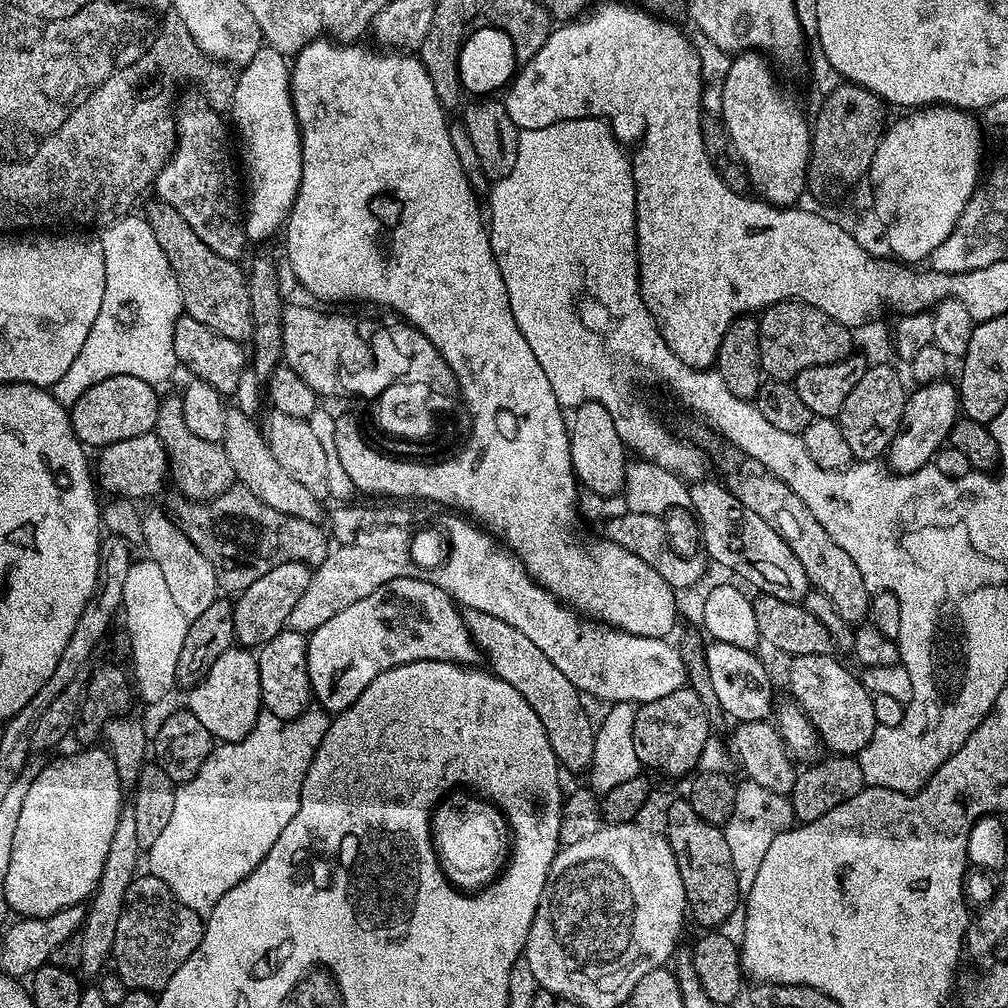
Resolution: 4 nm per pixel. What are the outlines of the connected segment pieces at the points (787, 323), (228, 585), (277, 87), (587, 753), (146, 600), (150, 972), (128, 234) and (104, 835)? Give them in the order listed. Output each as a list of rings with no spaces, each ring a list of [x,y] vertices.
[[[783,300],[772,304],[759,313],[758,319],[760,367],[765,377],[792,382],[799,372],[810,366],[833,364],[853,355],[853,333],[850,329],[803,300]]]
[[[239,482],[232,485],[230,490],[226,490],[221,496],[216,497],[215,500],[189,500],[187,498],[176,498],[176,501],[172,504],[171,511],[174,513],[174,519],[180,528],[186,534],[186,538],[190,538],[190,542],[194,542],[194,546],[198,546],[198,550],[208,559],[214,566],[216,571],[216,582],[221,589],[224,588],[228,594],[239,594],[244,592],[250,586],[250,582],[258,582],[258,578],[262,578],[262,574],[266,574],[269,570],[274,570],[274,566],[282,566],[282,562],[302,562],[309,566],[315,566],[328,557],[330,551],[330,540],[326,535],[325,529],[320,524],[312,524],[309,520],[303,520],[302,518],[294,518],[293,516],[287,516],[282,514],[278,510],[274,510],[274,506],[266,506],[258,498],[254,498],[254,494],[250,494],[250,490],[243,488]]]
[[[261,46],[250,63],[239,69],[230,120],[235,135],[240,135],[239,155],[244,155],[248,167],[244,234],[249,241],[268,240],[285,227],[302,182],[302,146],[292,105],[290,64],[278,50]]]
[[[471,610],[463,613],[464,624],[472,636],[477,648],[480,649],[483,659],[488,659],[487,667],[502,682],[510,682],[522,698],[538,714],[538,722],[546,730],[546,738],[550,738],[550,746],[554,750],[556,759],[560,761],[565,769],[572,772],[582,773],[592,765],[592,755],[595,750],[596,731],[594,722],[588,717],[588,712],[584,709],[582,693],[526,638],[526,634],[521,634],[510,626],[510,622],[502,622],[502,618],[494,618],[494,614],[482,614]]]
[[[133,559],[126,579],[122,616],[128,619],[128,640],[132,643],[130,676],[139,699],[141,696],[148,704],[166,699],[172,687],[178,684],[178,654],[182,654],[182,642],[186,642],[190,622],[182,610],[178,610],[166,586],[166,578],[162,578],[162,570],[158,570],[153,560]]]
[[[137,875],[126,890],[124,908],[118,918],[118,930],[114,930],[111,963],[116,963],[115,975],[120,977],[125,989],[146,990],[160,993],[178,974],[182,962],[198,950],[198,942],[204,937],[205,921],[190,906],[178,902],[178,898],[156,876]]]
[[[129,215],[126,221],[116,221],[101,233],[103,261],[106,262],[106,288],[101,309],[78,358],[74,358],[73,365],[50,390],[64,407],[70,408],[90,387],[118,374],[128,374],[160,386],[174,370],[177,371],[179,360],[173,350],[173,332],[183,315],[178,282],[154,236],[152,225],[145,217],[136,215]]]
[[[88,746],[80,751],[84,752],[64,756],[46,765],[36,777],[31,777],[26,798],[22,798],[18,826],[14,826],[10,866],[6,866],[6,882],[2,886],[8,907],[17,917],[49,916],[75,904],[84,904],[96,891],[102,866],[106,866],[110,838],[114,838],[114,826],[118,826],[122,807],[122,785],[116,768],[109,766],[107,747]]]

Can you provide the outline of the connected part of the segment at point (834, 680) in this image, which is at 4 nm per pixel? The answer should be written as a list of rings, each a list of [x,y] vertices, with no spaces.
[[[802,654],[791,657],[787,661],[788,688],[792,691],[791,699],[804,712],[817,732],[821,745],[825,749],[828,747],[829,753],[855,757],[870,742],[878,726],[874,718],[873,694],[868,692],[855,671],[852,673],[842,661],[836,659],[835,655],[827,656],[826,654]]]

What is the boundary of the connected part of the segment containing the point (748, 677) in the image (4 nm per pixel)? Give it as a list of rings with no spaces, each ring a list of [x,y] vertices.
[[[722,641],[709,643],[706,647],[706,666],[710,666],[710,682],[714,685],[714,694],[718,694],[718,702],[724,713],[731,719],[733,716],[736,722],[768,720],[773,715],[772,676],[756,655],[755,651],[740,649]]]

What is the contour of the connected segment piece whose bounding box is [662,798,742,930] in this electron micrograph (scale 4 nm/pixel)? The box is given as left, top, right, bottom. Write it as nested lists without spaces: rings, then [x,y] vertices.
[[[680,798],[669,806],[662,832],[668,837],[668,845],[670,850],[674,850],[674,858],[678,862],[691,919],[693,916],[704,930],[724,926],[720,924],[726,923],[735,912],[737,915],[742,904],[742,893],[738,890],[734,858],[730,858],[730,846],[726,846],[723,827],[698,818],[698,814],[694,814],[694,806],[690,806],[687,799]]]

